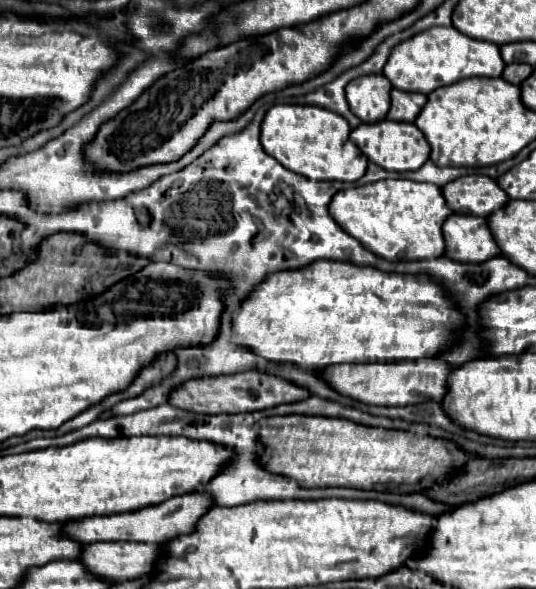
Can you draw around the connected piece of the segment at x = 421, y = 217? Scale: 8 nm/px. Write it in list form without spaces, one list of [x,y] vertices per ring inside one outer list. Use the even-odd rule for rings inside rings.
[[[385,179],[363,187],[349,187],[335,193],[329,213],[345,233],[355,237],[367,251],[387,261],[417,261],[443,255],[443,221],[451,215],[441,187],[409,179]]]

